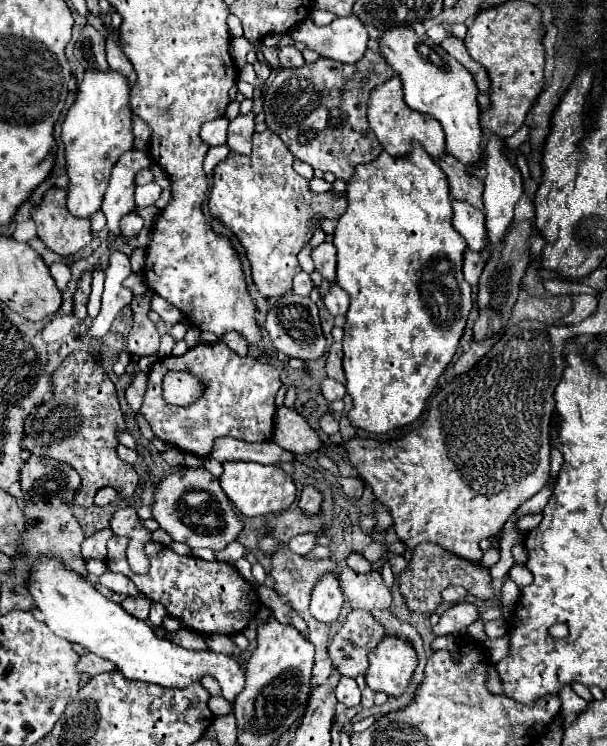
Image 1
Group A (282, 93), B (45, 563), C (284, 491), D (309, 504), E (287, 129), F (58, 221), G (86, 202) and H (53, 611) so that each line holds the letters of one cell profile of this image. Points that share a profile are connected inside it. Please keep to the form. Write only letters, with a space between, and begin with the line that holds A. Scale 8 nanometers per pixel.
A E
B H
C
D
F
G

